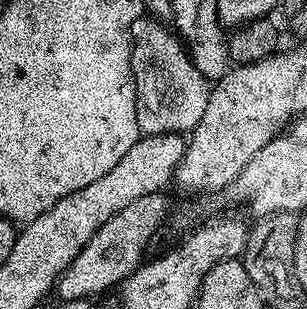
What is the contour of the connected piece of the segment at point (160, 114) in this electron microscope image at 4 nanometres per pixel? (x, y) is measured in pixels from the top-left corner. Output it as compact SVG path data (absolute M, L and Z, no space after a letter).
M138 17L133 23L131 46L129 49L129 69L133 75L133 93L137 106L137 124L142 136L181 135L193 130L193 126L203 117L211 90L210 84L195 69L189 60L188 50L182 47L172 34L165 32L166 24L153 17Z

